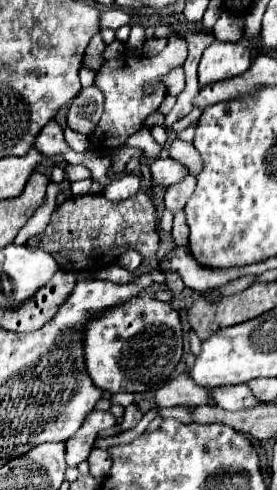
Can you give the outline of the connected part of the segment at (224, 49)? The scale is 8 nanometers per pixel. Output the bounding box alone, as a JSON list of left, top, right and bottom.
[198,41,252,87]

